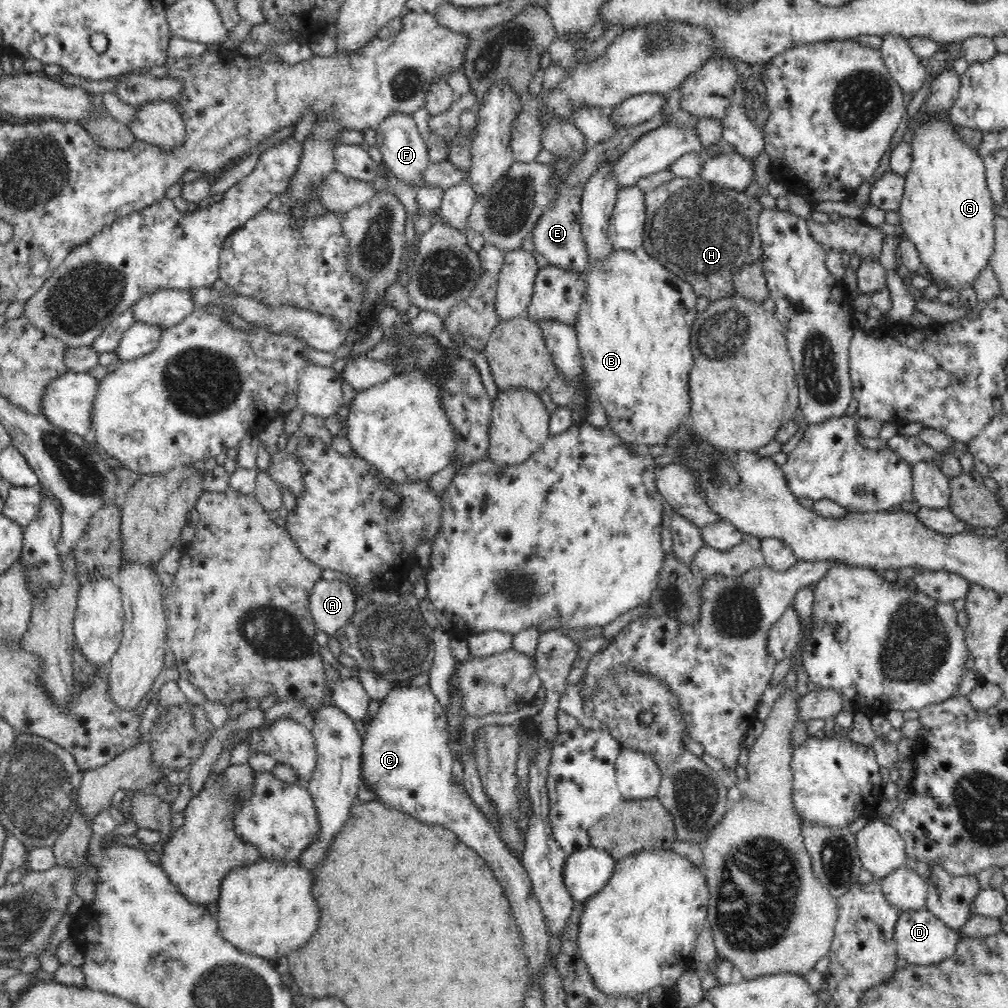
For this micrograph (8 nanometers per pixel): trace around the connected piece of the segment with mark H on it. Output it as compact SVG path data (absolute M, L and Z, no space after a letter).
M675 176L670 182L645 192L644 196L646 222L642 235L642 248L681 280L688 281L697 297L706 297L710 303L720 298L735 297L734 274L738 274L745 264L764 260L760 233L757 229L759 212L763 208L756 197L698 176L690 179Z

